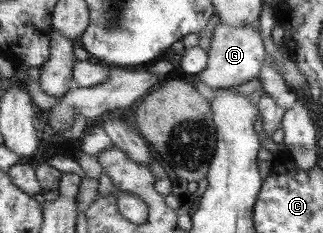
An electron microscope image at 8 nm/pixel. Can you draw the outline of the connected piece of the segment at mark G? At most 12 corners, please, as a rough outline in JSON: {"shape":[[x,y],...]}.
{"shape":[[260,24],[214,29],[207,67],[212,89],[255,79],[265,63]]}

